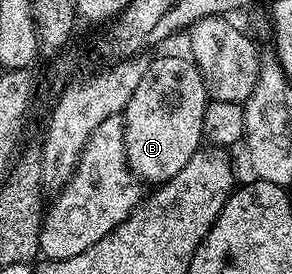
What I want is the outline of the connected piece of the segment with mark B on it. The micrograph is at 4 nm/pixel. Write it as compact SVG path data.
M183 57L152 60L121 114L127 165L140 182L152 181L155 187L173 179L205 141L203 119L209 98L199 68Z

